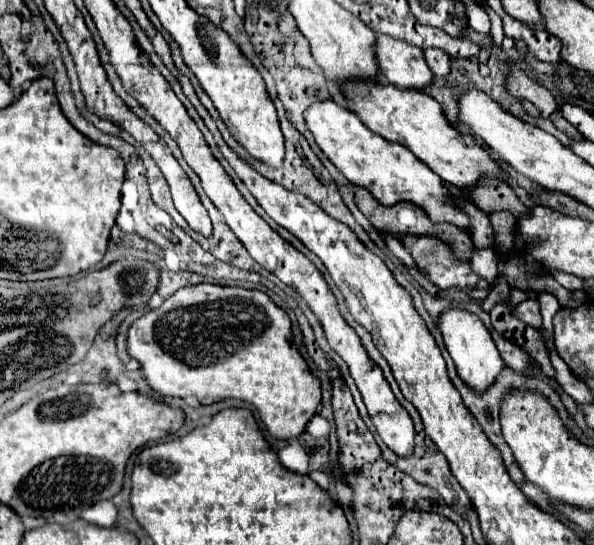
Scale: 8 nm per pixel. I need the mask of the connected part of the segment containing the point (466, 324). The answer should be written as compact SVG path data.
M448 309L440 315L440 321L438 321L438 327L440 327L440 333L444 337L444 345L450 353L450 357L454 359L456 363L456 369L458 369L458 375L460 379L478 395L486 393L498 379L498 375L502 373L504 369L504 361L490 337L490 331L484 327L484 323L472 315L472 313L466 313L466 311L460 311L460 309Z

